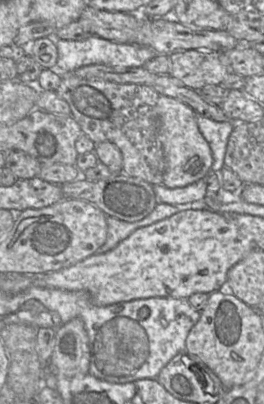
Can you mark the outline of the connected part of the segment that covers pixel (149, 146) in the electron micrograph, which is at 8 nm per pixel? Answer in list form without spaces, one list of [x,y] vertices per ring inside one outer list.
[[[73,73],[61,74],[56,93],[69,104],[71,116],[77,121],[83,134],[96,144],[106,141],[115,144],[122,154],[124,174],[140,178],[151,185],[162,184],[165,158],[159,140],[156,107],[160,94],[147,85],[84,79]]]

